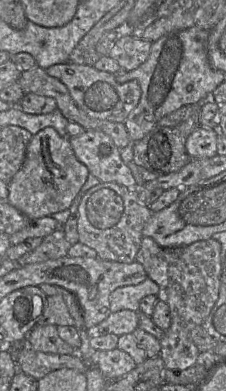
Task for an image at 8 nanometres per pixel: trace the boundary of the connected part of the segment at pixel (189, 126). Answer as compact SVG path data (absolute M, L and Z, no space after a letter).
M195 105L188 118L175 127L161 127L157 123L152 131L146 134L141 140L133 143L134 163L158 176L181 170L191 161L185 147L186 140L198 127L200 127L200 105Z

